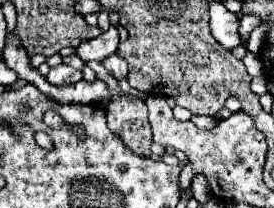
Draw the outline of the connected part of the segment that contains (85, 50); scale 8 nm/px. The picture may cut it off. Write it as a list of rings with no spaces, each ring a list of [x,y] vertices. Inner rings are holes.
[[[111,27],[109,31],[101,33],[99,37],[81,43],[75,49],[75,55],[79,59],[83,59],[85,63],[89,63],[89,61],[103,61],[105,57],[109,57],[111,53],[117,51],[117,45],[119,45],[119,33],[117,33],[115,27]]]

